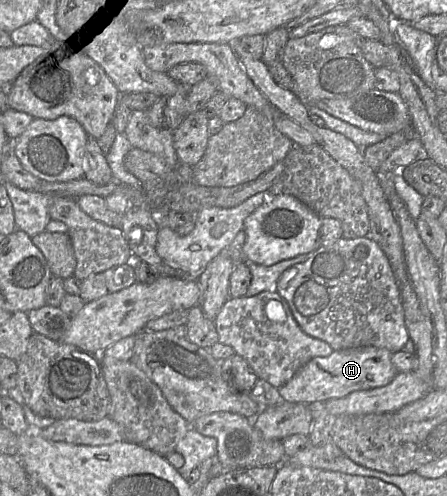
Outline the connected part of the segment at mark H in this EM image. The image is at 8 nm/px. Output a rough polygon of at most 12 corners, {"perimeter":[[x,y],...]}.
{"perimeter":[[335,350],[303,365],[283,402],[311,404],[388,385],[392,352]]}

